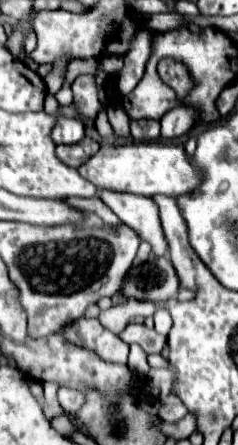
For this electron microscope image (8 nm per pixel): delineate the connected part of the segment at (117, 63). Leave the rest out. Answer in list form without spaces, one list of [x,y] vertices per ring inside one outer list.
[[[105,56],[102,58],[100,67],[102,69],[111,69],[111,73],[118,73],[123,68],[123,58],[118,56]]]

